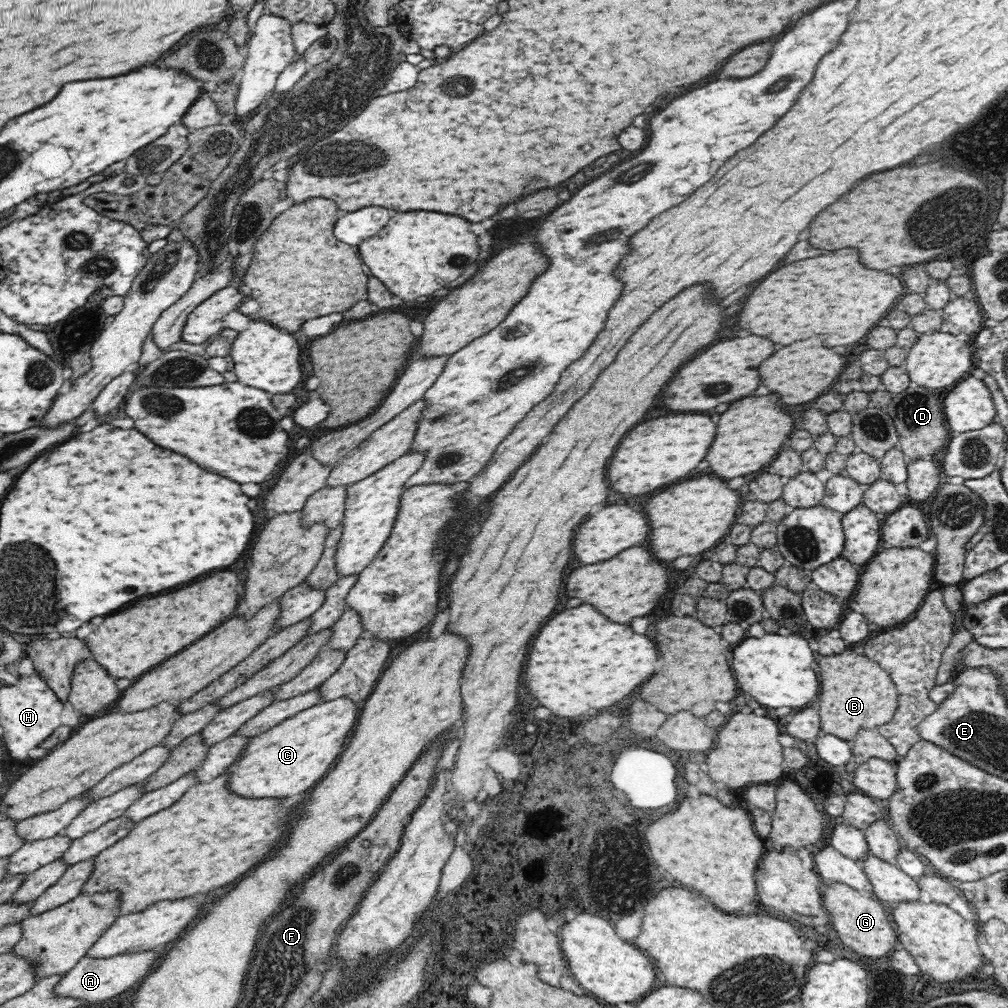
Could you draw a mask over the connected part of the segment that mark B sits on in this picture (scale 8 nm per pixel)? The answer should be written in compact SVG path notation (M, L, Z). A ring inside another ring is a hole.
M846 649L838 654L826 654L817 662L820 690L815 704L818 706L823 733L830 733L848 741L860 728L876 729L888 720L896 710L896 685L880 665L870 660L858 649Z

